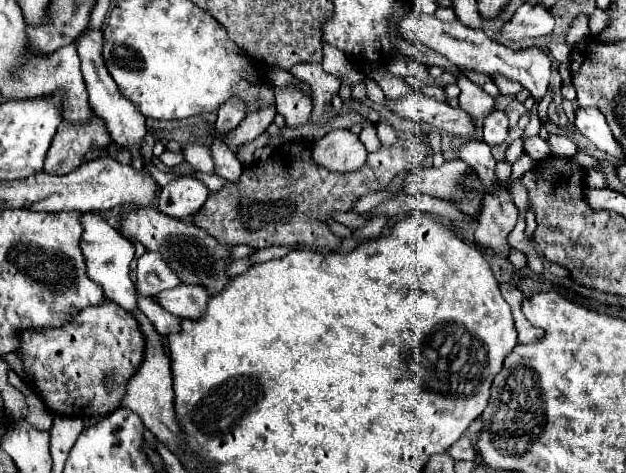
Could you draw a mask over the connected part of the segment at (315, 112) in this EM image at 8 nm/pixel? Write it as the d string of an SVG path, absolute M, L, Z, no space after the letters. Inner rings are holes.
M298 64L290 72L292 72L294 78L310 86L313 103L310 122L312 124L320 124L322 118L324 118L324 114L326 114L326 106L330 104L330 100L334 98L334 94L338 94L340 80L336 76L324 72L322 64Z

